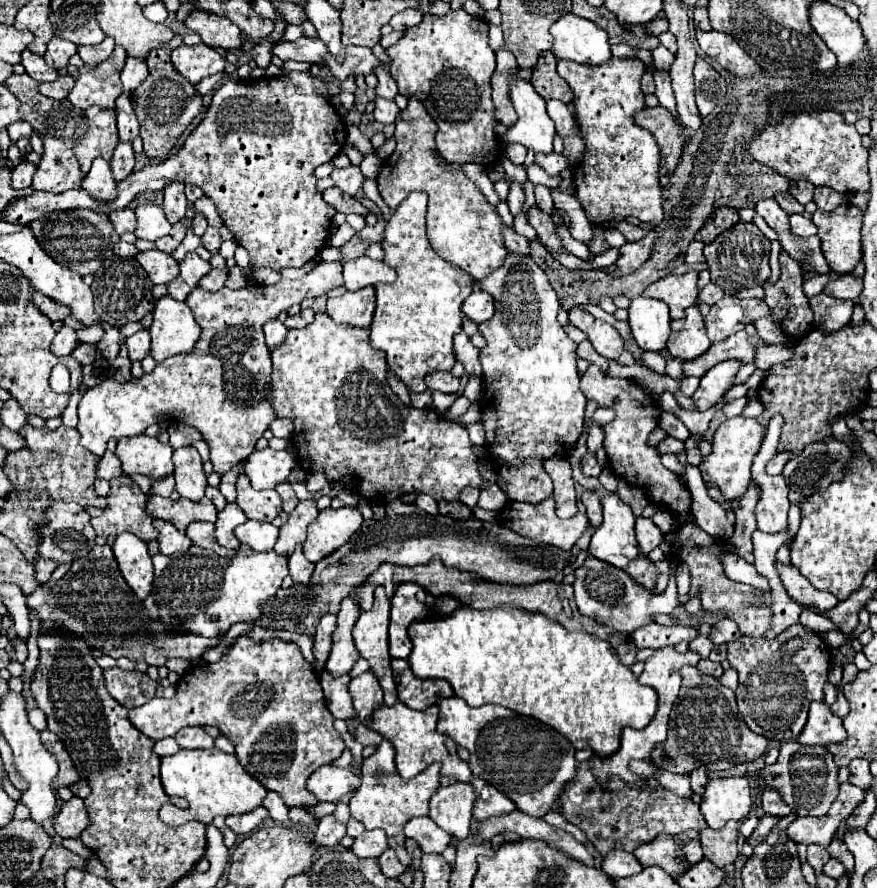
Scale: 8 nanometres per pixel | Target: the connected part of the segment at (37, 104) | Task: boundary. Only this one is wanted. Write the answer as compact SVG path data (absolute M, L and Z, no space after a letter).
M12 74L6 80L6 88L22 102L22 120L30 122L32 128L44 136L44 154L42 154L42 162L34 174L32 188L42 190L42 192L52 192L52 194L80 188L80 182L84 176L80 172L80 164L72 152L72 146L88 130L84 110L70 106L68 100L58 102L58 100L42 96L38 92L38 82L34 82L28 74Z

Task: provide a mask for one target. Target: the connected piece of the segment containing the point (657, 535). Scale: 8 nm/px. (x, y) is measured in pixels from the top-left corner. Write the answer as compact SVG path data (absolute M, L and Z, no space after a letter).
M638 518L636 520L636 538L640 544L640 550L644 554L652 552L656 546L660 546L664 534L660 532L660 528L650 520L650 518Z

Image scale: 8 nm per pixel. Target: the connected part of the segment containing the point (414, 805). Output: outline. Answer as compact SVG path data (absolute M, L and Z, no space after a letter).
M382 740L382 744L376 748L376 752L364 760L362 764L362 784L356 790L354 798L350 800L350 816L366 826L366 830L382 828L388 836L390 848L396 850L398 860L408 866L410 864L410 854L404 850L404 824L410 818L416 816L426 816L428 814L428 802L432 794L440 786L440 766L438 762L430 764L424 772L414 776L412 780L402 780L396 772L394 766L394 746L388 740Z

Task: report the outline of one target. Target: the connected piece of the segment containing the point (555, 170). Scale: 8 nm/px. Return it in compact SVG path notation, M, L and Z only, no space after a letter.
M556 152L538 154L536 164L542 166L550 176L558 176L564 168L570 168L570 162L566 158L562 158L562 154L556 154Z

